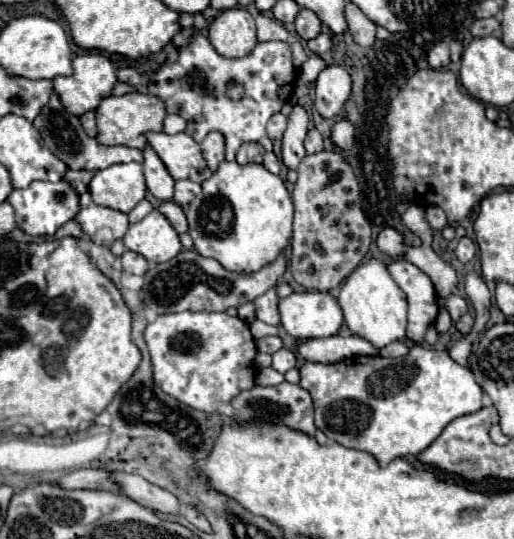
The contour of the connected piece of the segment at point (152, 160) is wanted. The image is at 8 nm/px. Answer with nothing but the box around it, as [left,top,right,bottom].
[144,146,174,200]

